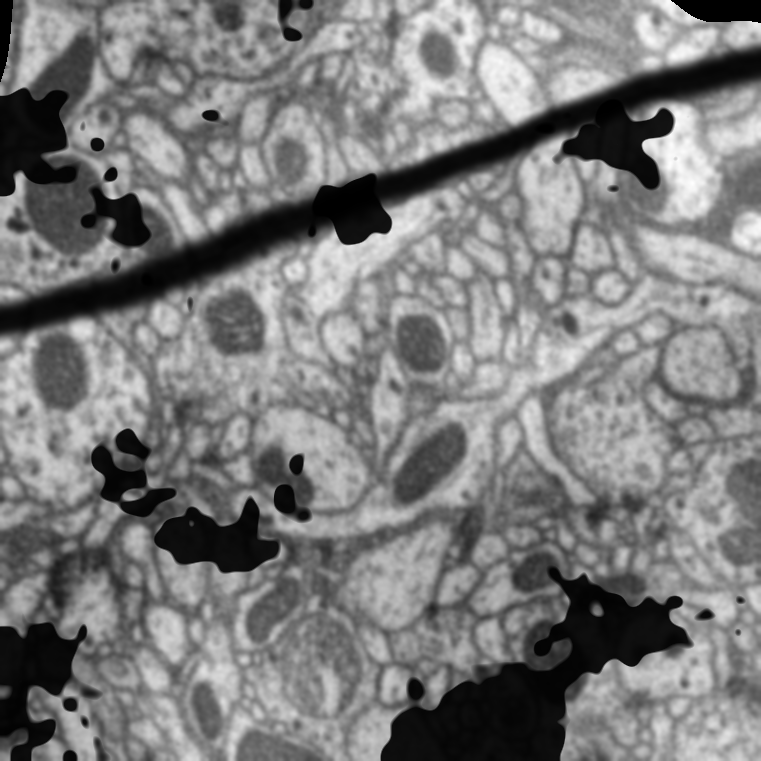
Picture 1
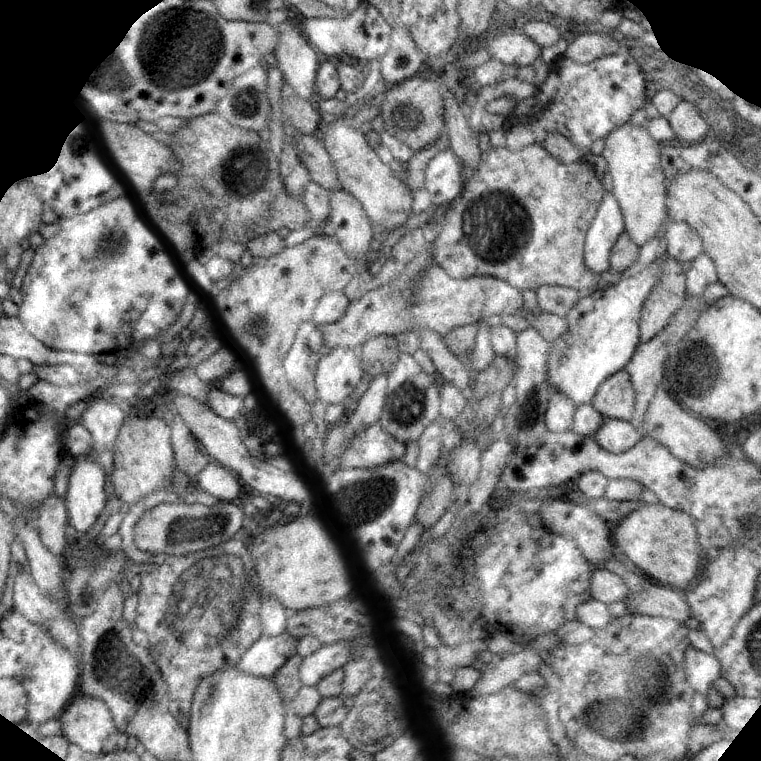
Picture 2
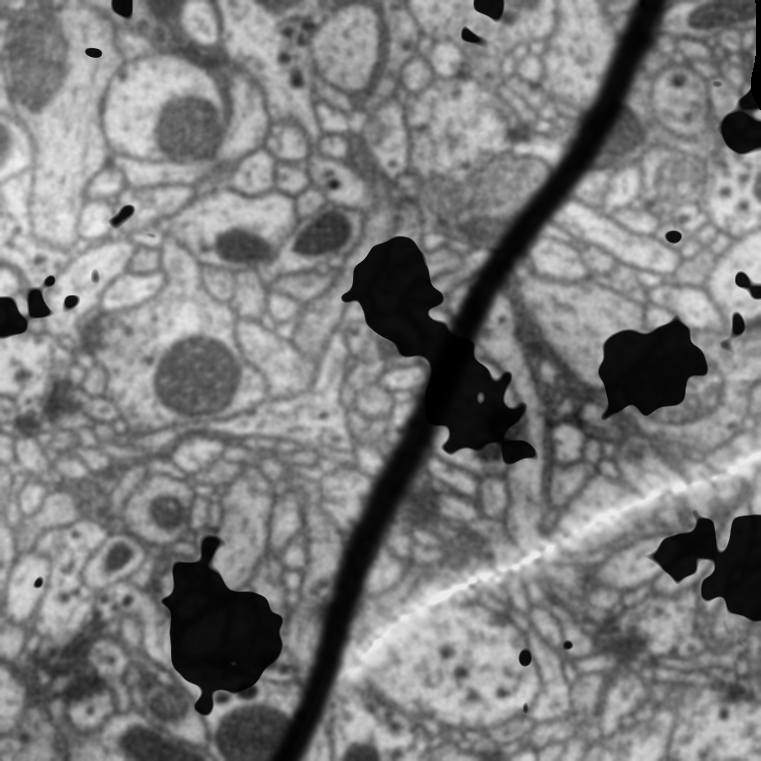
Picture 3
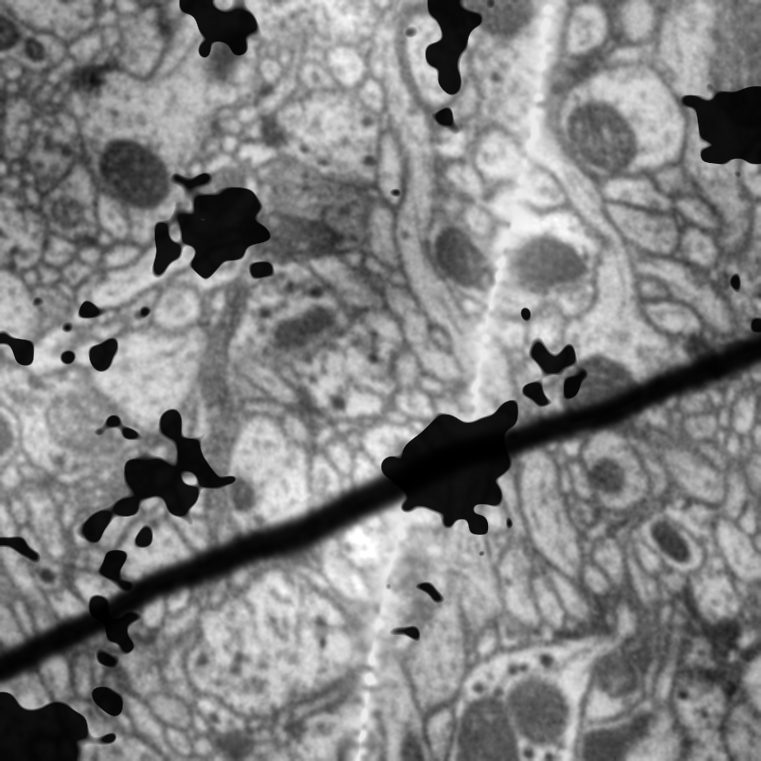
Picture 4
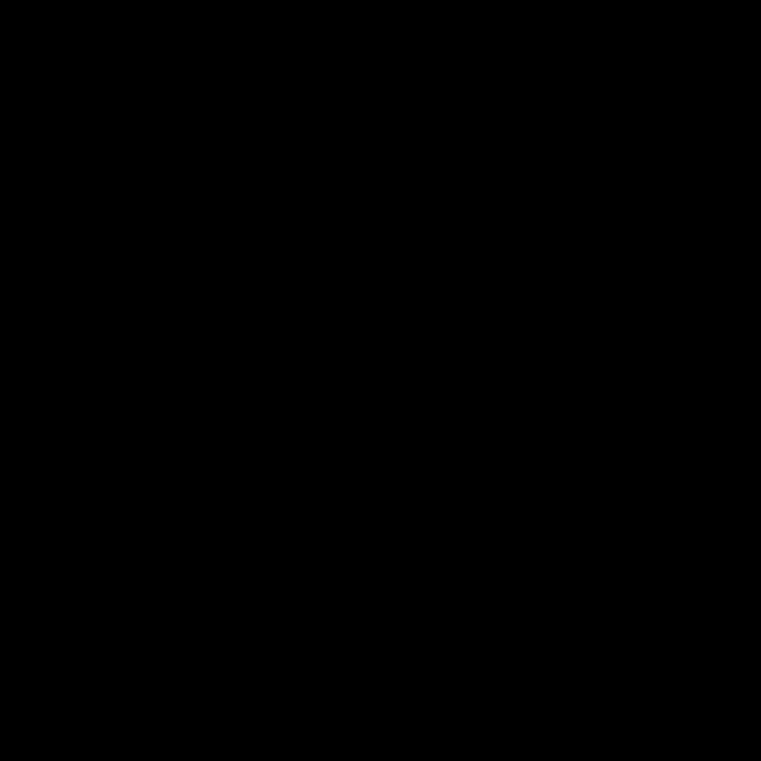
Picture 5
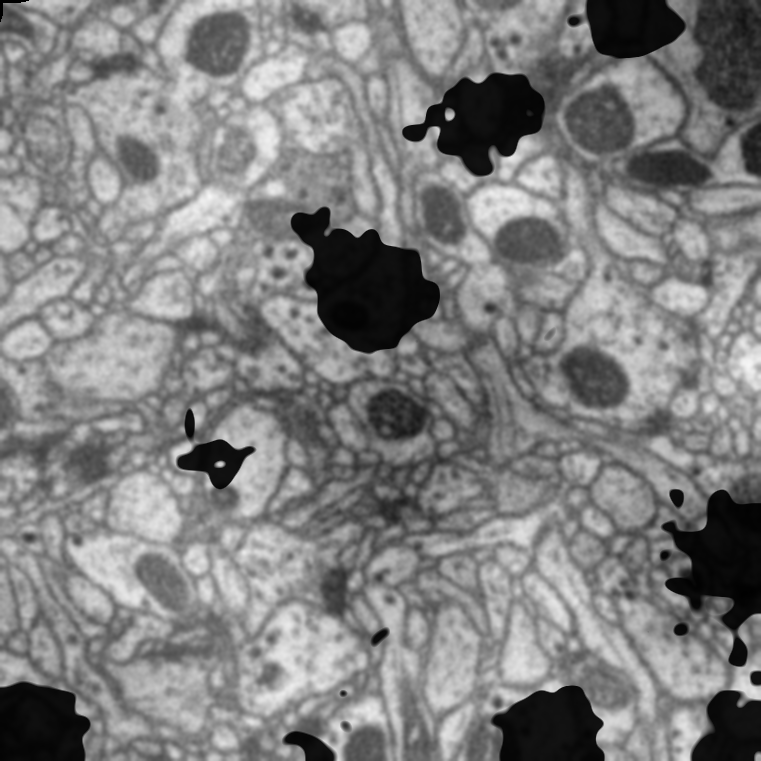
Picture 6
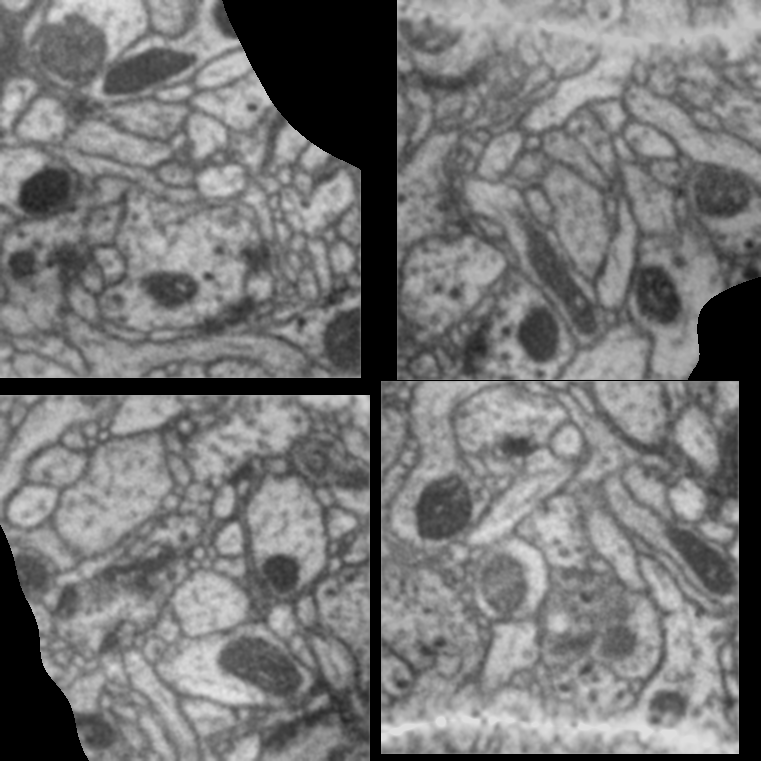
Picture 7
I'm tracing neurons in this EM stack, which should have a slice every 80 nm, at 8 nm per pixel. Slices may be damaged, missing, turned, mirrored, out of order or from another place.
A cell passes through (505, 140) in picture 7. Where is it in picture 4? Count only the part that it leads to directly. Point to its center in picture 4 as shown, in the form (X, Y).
(360, 547)

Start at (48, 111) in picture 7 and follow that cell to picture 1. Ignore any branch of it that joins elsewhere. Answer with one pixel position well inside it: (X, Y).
(591, 252)

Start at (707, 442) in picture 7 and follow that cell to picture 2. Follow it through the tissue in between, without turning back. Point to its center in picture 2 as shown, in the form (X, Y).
(618, 436)

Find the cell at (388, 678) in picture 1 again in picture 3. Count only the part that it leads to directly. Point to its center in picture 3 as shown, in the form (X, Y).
(690, 306)

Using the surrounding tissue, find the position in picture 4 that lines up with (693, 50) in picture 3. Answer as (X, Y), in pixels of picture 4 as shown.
(41, 83)

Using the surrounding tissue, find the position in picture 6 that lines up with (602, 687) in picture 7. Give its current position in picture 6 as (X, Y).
(291, 269)

